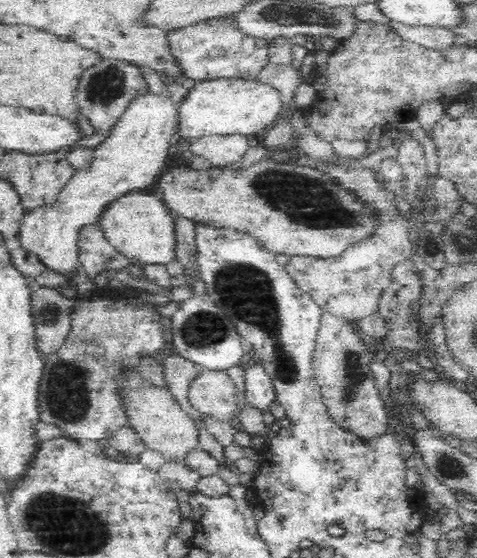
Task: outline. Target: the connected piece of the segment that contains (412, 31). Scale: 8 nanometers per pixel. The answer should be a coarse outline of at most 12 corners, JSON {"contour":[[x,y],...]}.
{"contour":[[390,20],[404,40],[442,49],[458,39],[450,28],[410,26]]}

